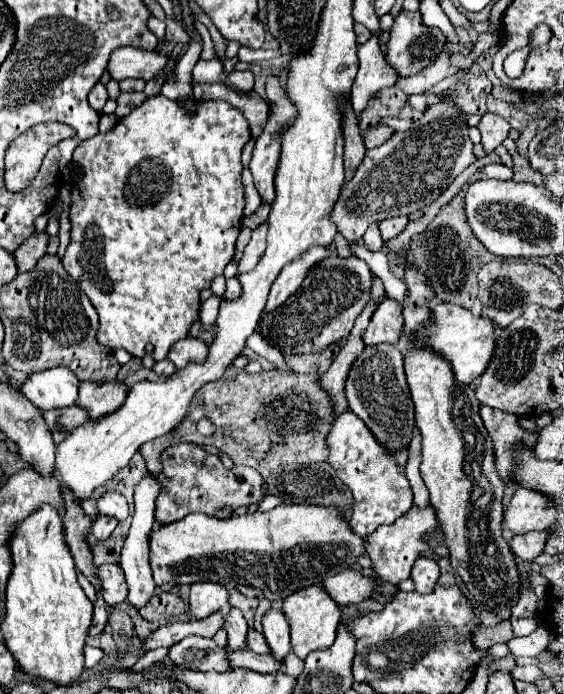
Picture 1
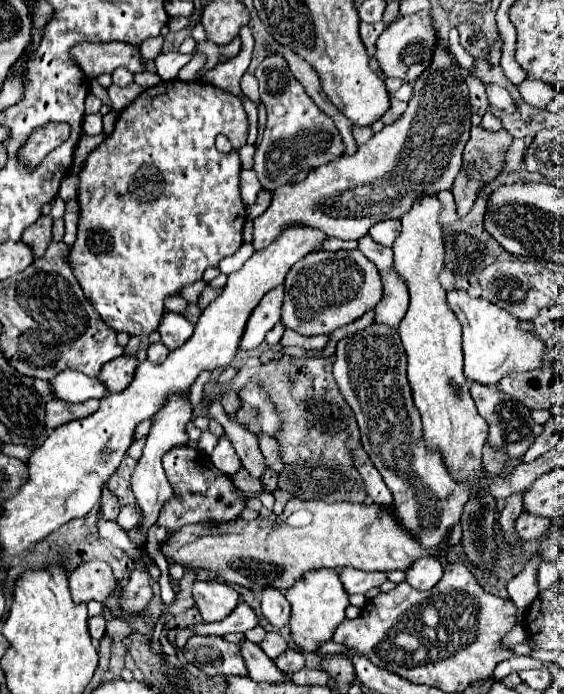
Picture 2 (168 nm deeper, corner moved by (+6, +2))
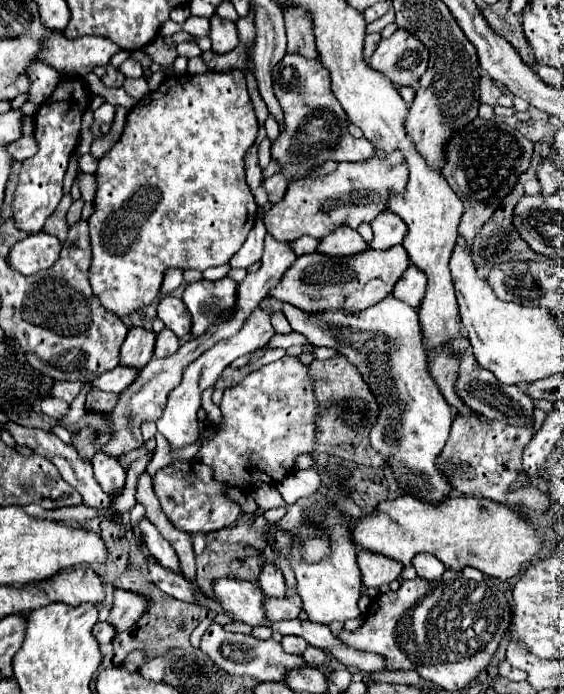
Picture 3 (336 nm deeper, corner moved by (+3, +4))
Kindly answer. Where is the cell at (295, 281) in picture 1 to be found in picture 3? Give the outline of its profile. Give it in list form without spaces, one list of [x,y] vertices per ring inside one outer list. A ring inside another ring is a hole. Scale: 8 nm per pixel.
[[[255,308],[255,312],[249,314],[249,318],[245,320],[245,324],[241,326],[241,330],[237,334],[233,334],[227,340],[221,340],[219,344],[215,344],[213,348],[209,348],[207,352],[203,352],[195,362],[191,362],[185,368],[183,382],[171,392],[171,396],[167,400],[167,408],[165,408],[163,416],[161,416],[161,420],[157,422],[157,430],[169,440],[169,444],[173,448],[183,448],[183,446],[199,440],[199,418],[197,418],[197,410],[201,408],[201,392],[207,390],[207,388],[211,388],[217,382],[217,378],[221,376],[221,372],[233,360],[237,360],[239,356],[243,356],[247,352],[265,348],[267,342],[269,342],[269,338],[273,334],[275,334],[275,330],[273,330],[273,326],[269,322],[269,314],[263,312],[261,308]]]

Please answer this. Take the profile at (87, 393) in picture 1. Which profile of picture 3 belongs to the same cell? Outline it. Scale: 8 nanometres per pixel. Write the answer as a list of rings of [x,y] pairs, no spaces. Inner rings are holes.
[[[131,326],[121,348],[121,364],[143,368],[143,364],[147,364],[153,358],[153,350],[155,350],[155,332],[141,326]]]

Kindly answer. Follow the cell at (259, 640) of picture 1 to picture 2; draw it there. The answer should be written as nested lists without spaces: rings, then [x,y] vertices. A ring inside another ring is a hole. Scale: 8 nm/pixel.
[[[268,632],[266,638],[260,642],[260,648],[264,650],[266,656],[276,658],[276,656],[280,656],[288,648],[288,644],[286,644],[286,640],[278,632]]]

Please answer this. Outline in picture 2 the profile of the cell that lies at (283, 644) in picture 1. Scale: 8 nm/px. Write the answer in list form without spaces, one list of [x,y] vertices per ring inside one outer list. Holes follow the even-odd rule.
[[[264,590],[262,592],[262,614],[276,630],[280,630],[282,626],[288,624],[290,604],[280,590]]]

